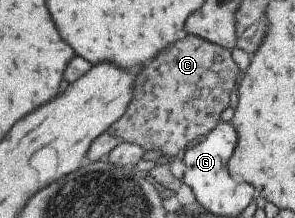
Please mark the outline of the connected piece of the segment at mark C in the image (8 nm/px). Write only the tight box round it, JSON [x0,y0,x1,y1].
[106,35,237,157]

